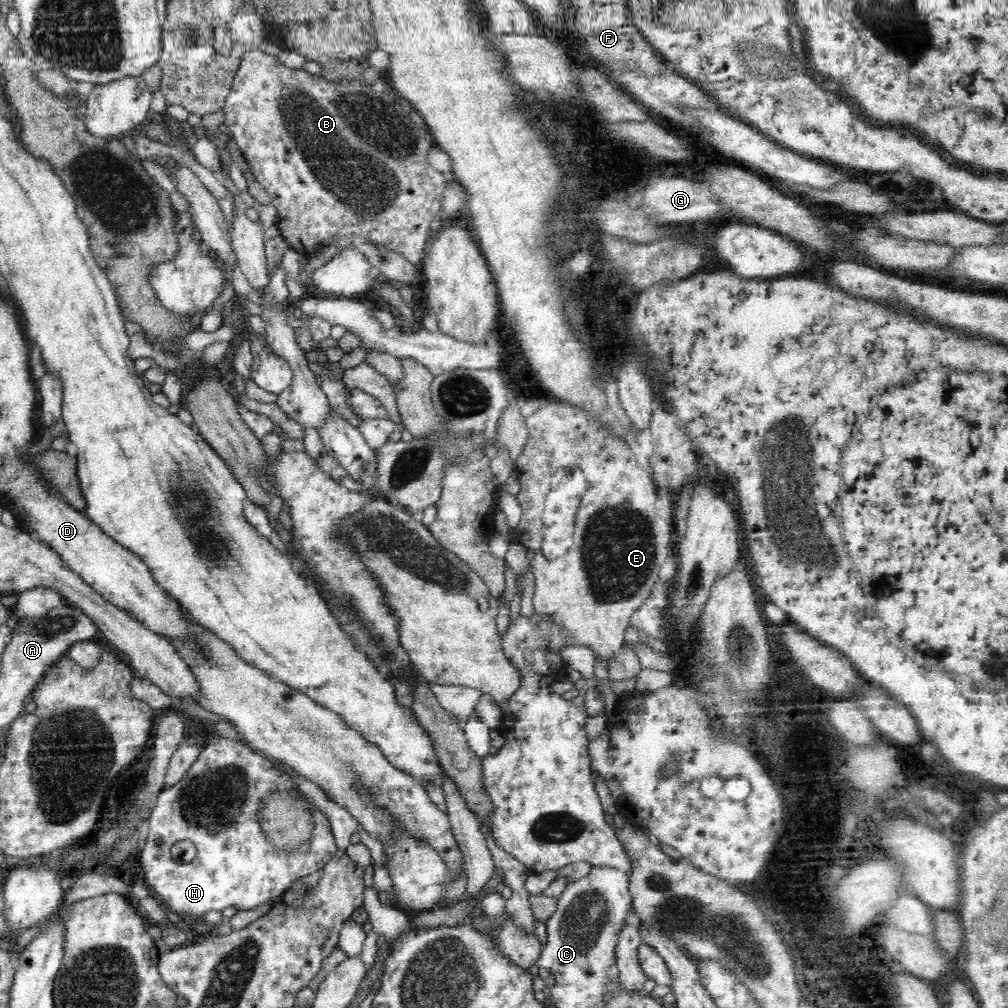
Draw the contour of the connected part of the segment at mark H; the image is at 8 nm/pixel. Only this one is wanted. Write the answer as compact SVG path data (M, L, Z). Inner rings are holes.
M216 735L214 738L210 739L206 747L203 748L202 752L199 754L198 760L190 767L184 779L181 779L176 784L158 793L156 806L152 807L149 814L146 837L140 848L140 861L145 872L146 886L154 890L153 895L155 898L160 898L160 900L162 900L163 907L170 916L180 918L195 916L198 918L198 916L206 916L208 912L222 912L222 910L226 910L226 908L230 907L237 908L238 910L254 910L254 908L266 904L268 900L274 900L277 896L280 896L290 886L293 880L320 870L321 867L332 860L332 857L336 854L338 845L336 845L336 839L334 839L330 818L322 813L311 799L303 798L303 792L298 788L298 783L296 783L296 781L297 780L295 780L291 774L282 771L280 767L276 766L276 764L274 764L274 759L266 757L266 755L262 755L262 753L256 753L254 749L248 747L246 743L240 742L240 740L223 738ZM272 794L292 794L297 799L297 806L306 808L311 816L311 821L313 822L311 834L303 843L298 843L296 847L281 847L280 845L276 845L276 843L269 839L267 834L264 833L262 812L264 806L267 805L267 797L272 797ZM182 840L190 840L190 842L194 844L196 856L191 862L178 864L178 862L172 860L170 850L172 850L172 846L174 846L176 842L182 842Z

